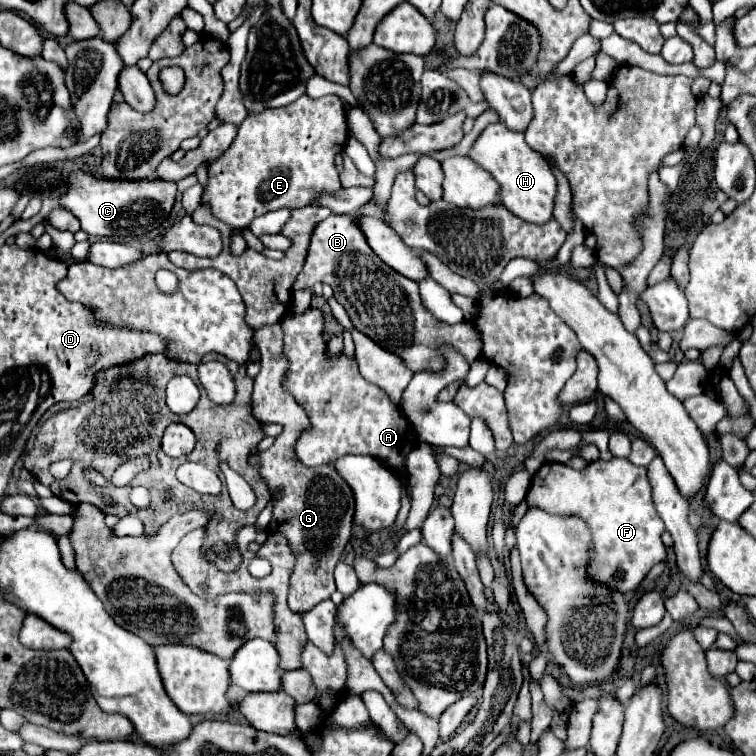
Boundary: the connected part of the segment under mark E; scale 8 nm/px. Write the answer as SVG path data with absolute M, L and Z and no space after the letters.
M302 96L292 106L268 108L260 114L250 114L240 124L238 136L234 138L232 146L208 166L208 184L204 188L200 206L210 206L212 216L234 230L248 228L254 218L264 216L272 210L306 206L312 202L314 192L318 190L340 190L342 184L336 170L336 156L344 152L346 142L346 114L344 104L338 96L324 96L318 100Z

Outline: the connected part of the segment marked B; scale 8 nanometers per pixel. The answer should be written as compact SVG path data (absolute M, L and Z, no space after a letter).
M332 214L314 226L304 270L298 274L294 290L312 288L316 282L330 284L334 288L336 300L346 308L350 320L354 322L354 328L386 350L400 354L400 358L404 358L414 372L422 368L442 368L442 358L438 354L440 344L458 348L468 362L478 358L482 354L482 338L474 322L464 320L454 326L438 324L424 310L418 284L394 272L372 252L372 248L366 246L366 238L356 226L356 216L358 214Z

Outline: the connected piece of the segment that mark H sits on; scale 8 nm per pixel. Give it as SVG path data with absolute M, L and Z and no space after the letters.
M504 122L488 124L468 150L468 156L474 162L478 162L486 172L490 172L492 178L496 178L500 186L498 190L500 202L518 218L534 224L544 224L548 218L552 218L554 194L556 194L554 174L550 166L544 162L544 158L524 142L522 132L508 130Z

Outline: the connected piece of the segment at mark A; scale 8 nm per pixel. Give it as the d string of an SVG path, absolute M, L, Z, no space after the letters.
M308 308L302 314L292 314L284 320L282 330L284 356L288 360L284 390L294 396L310 420L310 428L298 434L296 458L306 468L318 468L344 454L364 454L382 460L404 480L408 476L406 458L416 446L416 434L390 396L362 378L356 356L346 356L344 352L338 356L328 354L322 312Z

